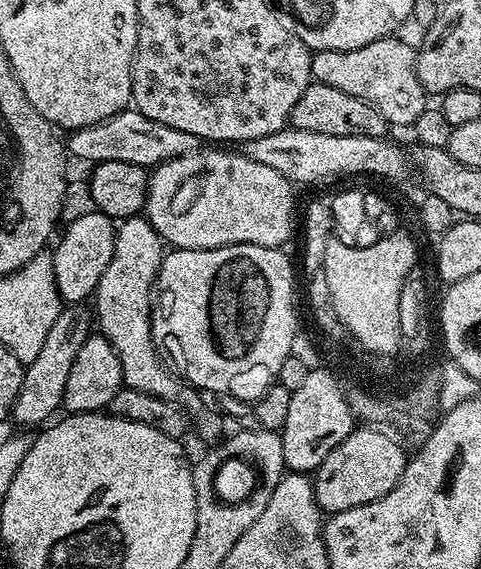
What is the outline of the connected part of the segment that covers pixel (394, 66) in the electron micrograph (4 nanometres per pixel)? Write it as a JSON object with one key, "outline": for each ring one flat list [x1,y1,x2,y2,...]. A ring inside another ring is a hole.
{"outline":[[401,36,371,40,371,44,363,44,363,48,316,51,311,72,313,82,339,88,339,92,359,96,359,100,371,104,390,127,412,127,413,122,419,120,419,112,427,108,427,95,417,71,417,50,409,47]]}

